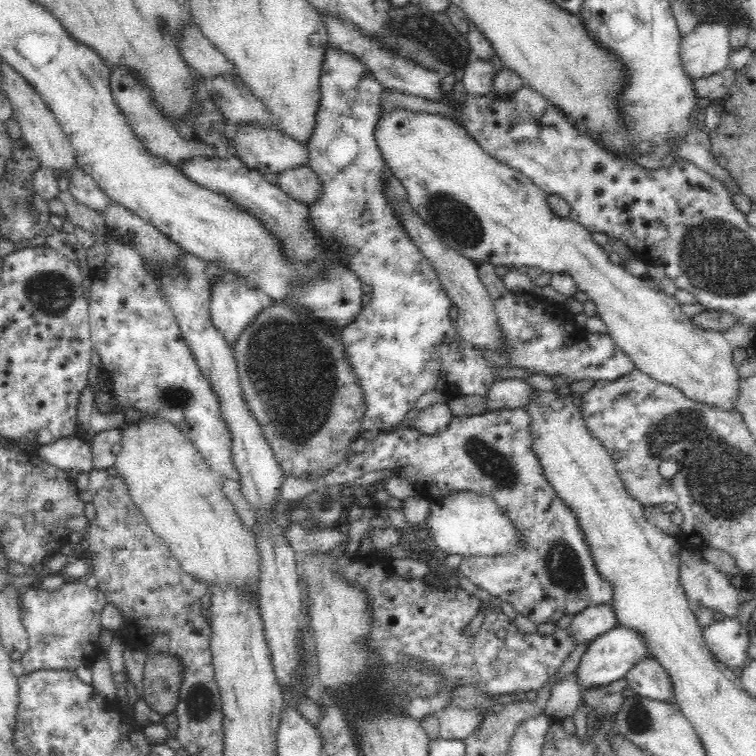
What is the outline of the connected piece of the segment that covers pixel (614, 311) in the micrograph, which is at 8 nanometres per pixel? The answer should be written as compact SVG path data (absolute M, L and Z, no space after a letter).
M382 107L380 112L380 118L378 118L378 124L376 124L376 130L374 130L374 137L376 137L376 143L378 143L378 149L382 153L382 159L385 164L394 171L394 175L402 181L402 185L406 187L406 193L408 193L408 203L412 205L415 212L434 230L434 233L442 238L442 241L453 250L456 250L460 255L473 260L475 263L490 262L493 265L504 266L536 266L545 273L565 273L570 275L574 279L574 283L578 285L578 289L588 295L589 308L591 308L597 316L599 316L606 324L607 333L612 337L614 343L622 349L624 353L632 360L635 367L640 372L646 373L650 377L654 377L654 380L658 380L662 383L666 383L670 386L674 386L686 397L690 397L692 400L702 401L708 403L708 405L716 405L720 409L735 409L736 398L739 396L740 388L738 381L740 380L737 368L732 365L733 350L737 347L748 348L754 342L755 330L751 326L742 326L736 323L725 331L713 331L700 328L697 324L692 322L691 317L686 316L680 304L676 302L676 299L663 291L660 286L656 285L654 280L649 277L639 278L633 276L630 272L626 272L625 268L621 264L614 264L608 257L609 254L604 252L603 247L599 246L592 239L592 233L586 228L582 227L582 224L571 220L569 217L561 218L550 209L550 205L547 201L547 196L542 192L542 189L538 188L538 185L534 184L532 179L523 175L520 171L510 168L507 164L496 160L490 154L486 153L482 147L478 146L478 143L468 134L468 131L461 125L456 123L453 119L444 117L443 115L425 113L424 111L413 112L408 109L395 109L394 107Z

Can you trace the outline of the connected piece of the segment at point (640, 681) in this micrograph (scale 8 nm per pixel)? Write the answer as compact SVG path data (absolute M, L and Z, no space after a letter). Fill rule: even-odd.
M644 657L638 661L624 678L628 686L639 696L651 700L676 702L674 689L665 668L654 658Z

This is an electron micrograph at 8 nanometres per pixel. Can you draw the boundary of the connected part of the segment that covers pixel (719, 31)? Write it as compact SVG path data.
M723 22L700 23L681 38L679 57L690 78L707 77L729 66L729 27Z

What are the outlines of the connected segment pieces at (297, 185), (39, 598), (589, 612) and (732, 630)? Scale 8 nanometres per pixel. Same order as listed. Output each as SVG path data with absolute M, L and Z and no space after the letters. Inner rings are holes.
M298 165L276 174L277 185L290 197L309 205L320 198L321 182L308 165Z
M85 579L65 581L54 591L37 584L26 588L20 604L21 621L28 637L28 648L21 658L25 672L89 667L100 654L100 619L106 603L105 594L98 587L89 588Z
M611 602L600 606L588 606L576 613L570 622L568 632L575 644L593 641L597 636L608 632L617 625Z
M724 617L722 620L713 620L703 628L703 637L714 658L726 667L732 670L745 667L749 659L747 652L750 636L747 626L738 619Z

